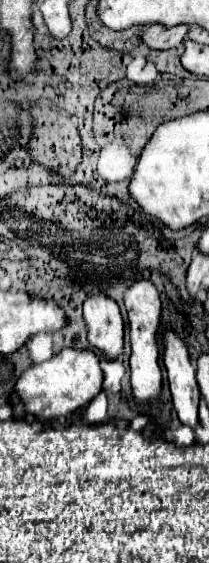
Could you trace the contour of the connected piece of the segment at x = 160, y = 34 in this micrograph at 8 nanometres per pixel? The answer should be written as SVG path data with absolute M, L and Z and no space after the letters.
M152 24L152 26L146 28L142 40L150 48L168 50L168 48L182 46L182 42L186 38L186 32L188 32L188 26L184 26L184 24L172 26L172 28L166 28L166 26L160 26L160 24Z

